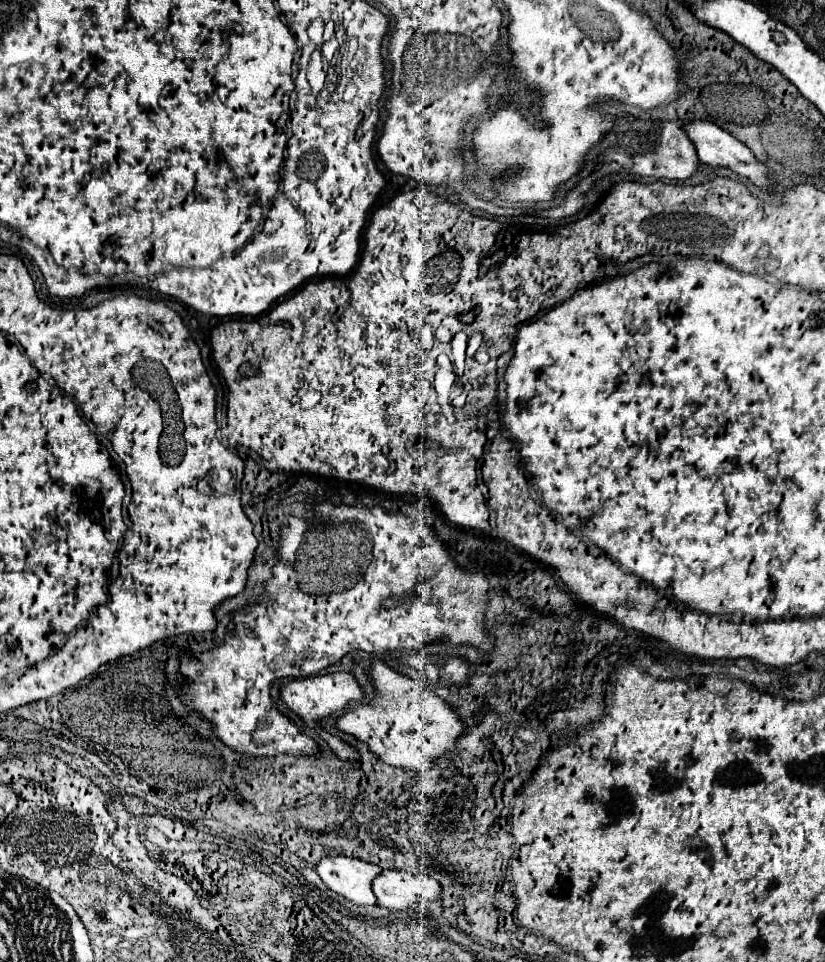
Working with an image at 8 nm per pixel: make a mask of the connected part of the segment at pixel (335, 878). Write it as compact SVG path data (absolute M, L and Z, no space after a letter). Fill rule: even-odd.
M330 856L318 862L316 874L336 894L348 898L360 906L374 906L376 896L372 892L372 880L382 874L382 868L364 860L348 856Z

